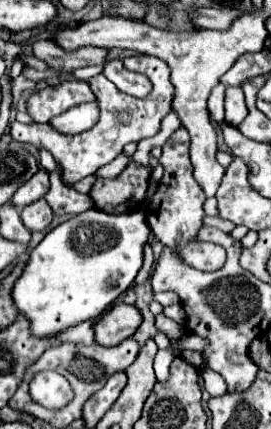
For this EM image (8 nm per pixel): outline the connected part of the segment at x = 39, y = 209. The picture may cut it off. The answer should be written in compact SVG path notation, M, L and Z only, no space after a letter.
M39 199L21 209L21 221L29 231L43 231L53 219L53 211L45 199Z

